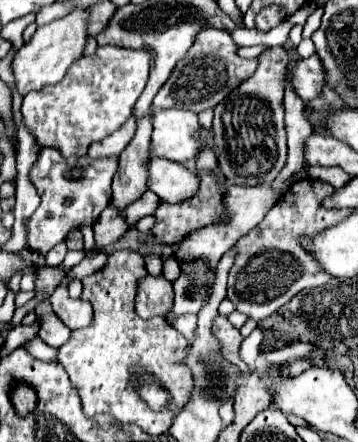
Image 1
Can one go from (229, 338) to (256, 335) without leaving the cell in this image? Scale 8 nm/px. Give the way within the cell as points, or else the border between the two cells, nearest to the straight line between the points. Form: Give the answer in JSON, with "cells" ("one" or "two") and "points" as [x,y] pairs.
{"cells":"two","points":[[243,338],[243,342],[241,343],[239,353],[243,362],[247,364],[247,374]]}

